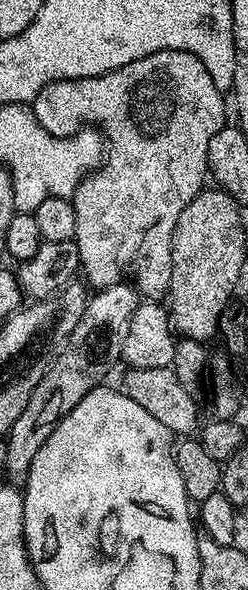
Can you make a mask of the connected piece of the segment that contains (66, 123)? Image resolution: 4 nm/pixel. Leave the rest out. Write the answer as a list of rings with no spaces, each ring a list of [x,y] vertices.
[[[159,50],[155,54],[147,54],[147,58],[127,62],[127,66],[119,66],[119,70],[111,70],[102,76],[51,82],[43,90],[39,90],[39,94],[33,99],[31,107],[39,126],[43,126],[43,130],[47,130],[52,136],[68,138],[78,135],[81,129],[86,126],[96,126],[103,133],[103,139],[107,145],[107,155],[104,157],[101,167],[90,172],[81,181],[78,188],[73,191],[71,197],[75,210],[75,243],[79,250],[83,274],[85,272],[89,278],[87,282],[92,289],[110,288],[122,283],[126,278],[133,278],[129,276],[137,276],[135,284],[142,297],[161,298],[168,293],[171,282],[171,238],[175,230],[175,222],[179,222],[179,214],[183,214],[187,202],[191,202],[191,198],[195,198],[200,194],[201,189],[206,187],[211,138],[215,134],[219,134],[219,130],[226,127],[227,124],[225,100],[226,97],[215,86],[211,74],[207,74],[207,66],[203,66],[203,62],[199,62],[199,58],[195,58],[195,54],[187,54],[183,50]]]

